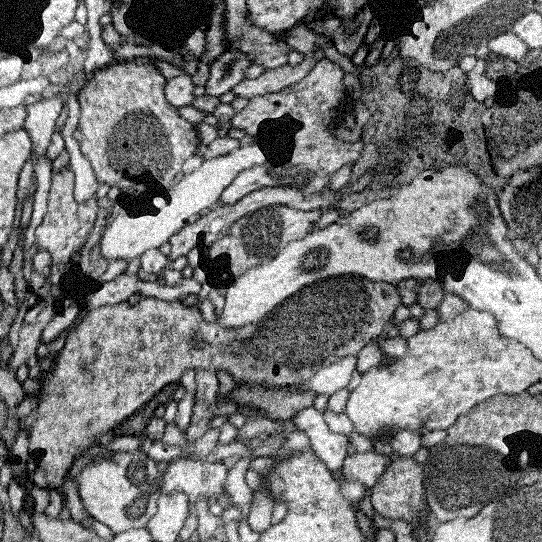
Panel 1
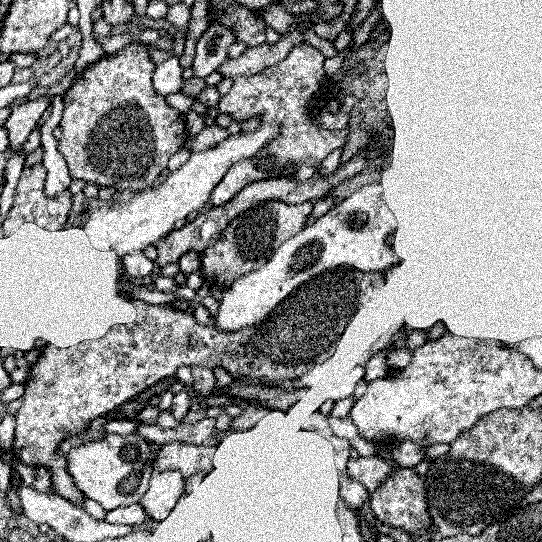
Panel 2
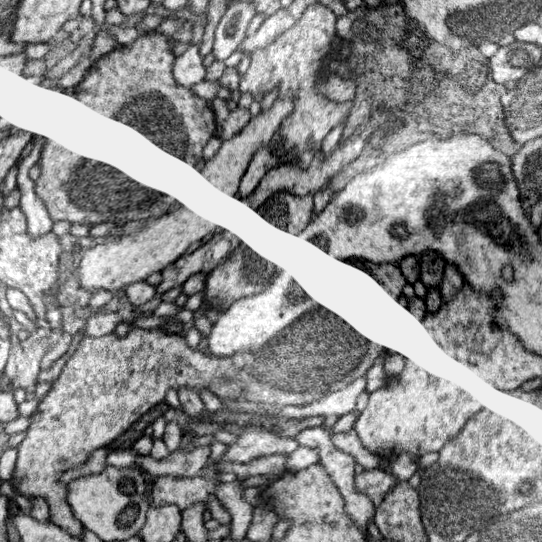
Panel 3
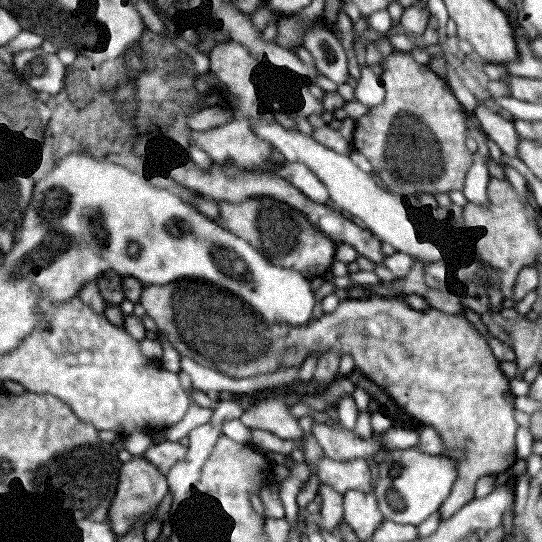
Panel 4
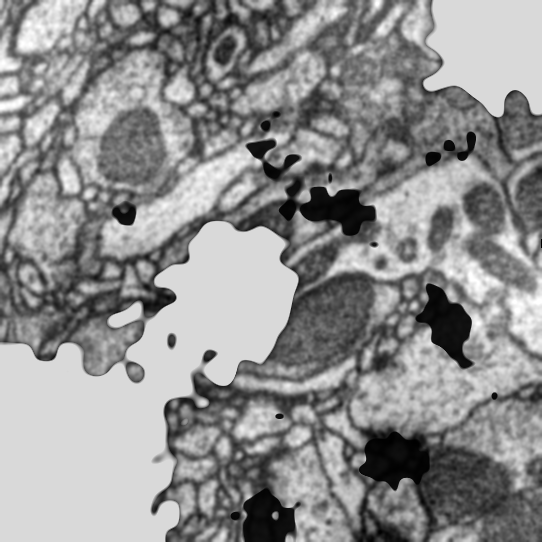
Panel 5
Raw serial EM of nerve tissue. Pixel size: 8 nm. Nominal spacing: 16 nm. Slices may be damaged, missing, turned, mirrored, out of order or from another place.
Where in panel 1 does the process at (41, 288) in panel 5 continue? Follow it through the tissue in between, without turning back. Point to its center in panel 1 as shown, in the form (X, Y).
(42, 263)

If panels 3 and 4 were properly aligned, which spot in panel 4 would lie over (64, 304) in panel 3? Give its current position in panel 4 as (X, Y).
(482, 282)

